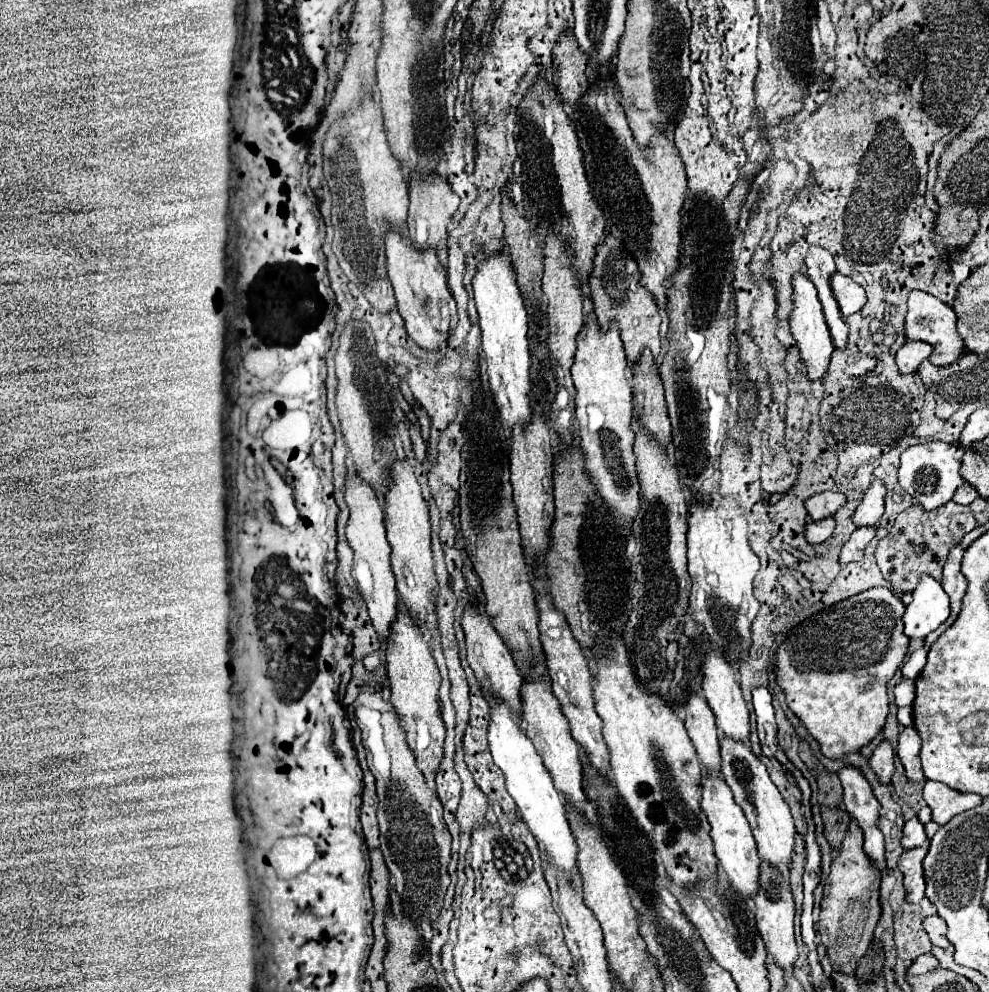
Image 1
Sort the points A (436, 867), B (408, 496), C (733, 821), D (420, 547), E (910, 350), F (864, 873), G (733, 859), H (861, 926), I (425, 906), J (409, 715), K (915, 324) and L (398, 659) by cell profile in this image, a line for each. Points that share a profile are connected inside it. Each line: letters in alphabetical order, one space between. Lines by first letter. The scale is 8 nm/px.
A I
B D
C G
E
F H
J L
K

